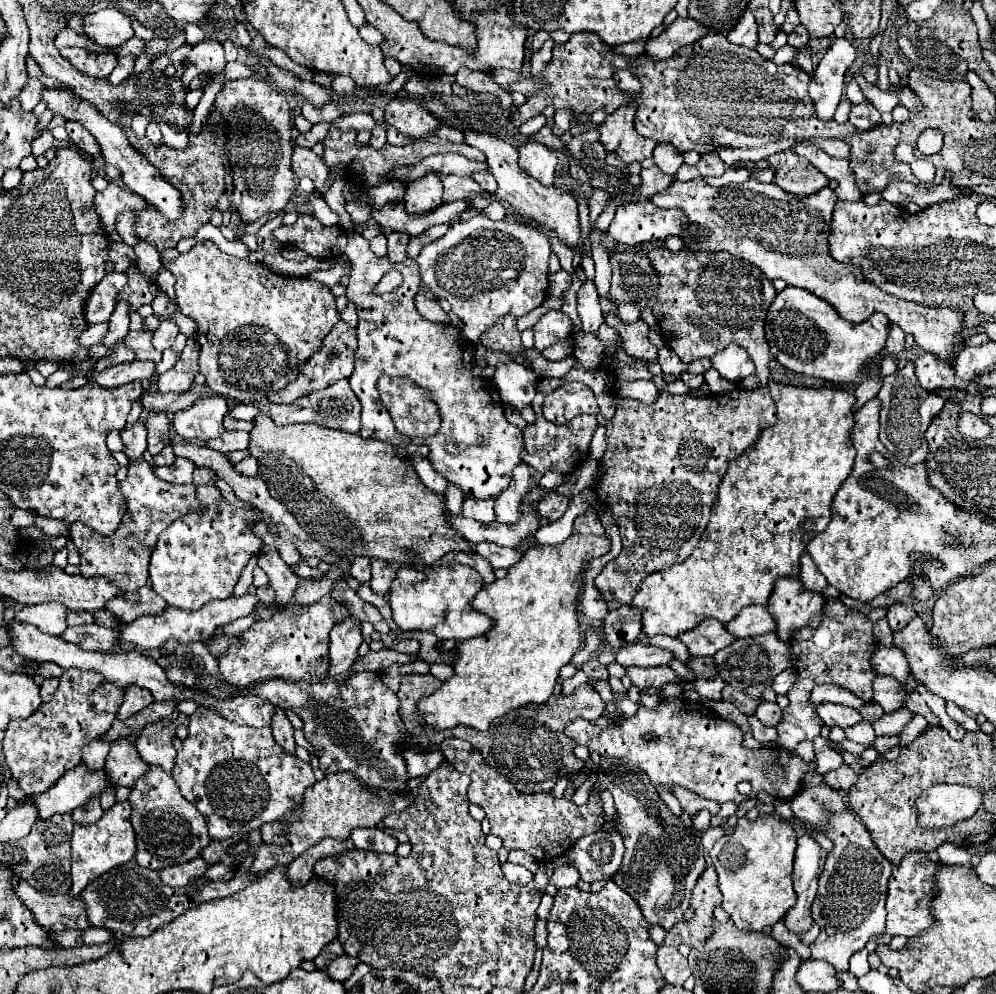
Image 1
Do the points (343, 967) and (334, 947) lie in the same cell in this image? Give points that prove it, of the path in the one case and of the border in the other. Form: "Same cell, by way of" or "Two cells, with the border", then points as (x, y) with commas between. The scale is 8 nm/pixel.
Two cells, with the border (324, 970), (329, 965), (329, 962), (332, 962), (335, 958), (342, 956), (344, 953)

